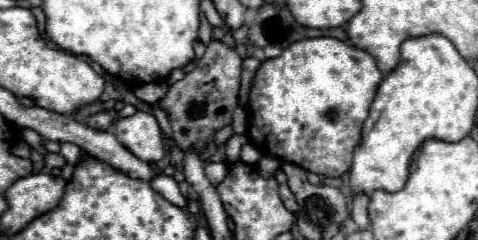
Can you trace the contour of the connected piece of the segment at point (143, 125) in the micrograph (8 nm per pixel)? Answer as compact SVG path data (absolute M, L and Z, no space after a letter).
M135 112L129 118L117 120L111 132L129 152L147 164L159 162L165 154L161 128L155 116L147 112Z

